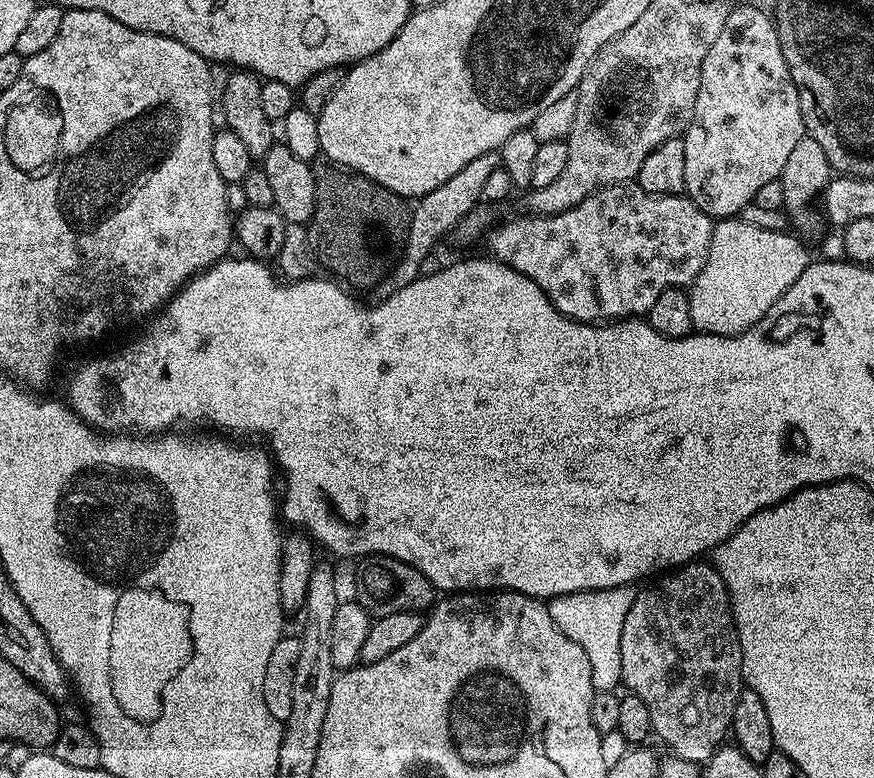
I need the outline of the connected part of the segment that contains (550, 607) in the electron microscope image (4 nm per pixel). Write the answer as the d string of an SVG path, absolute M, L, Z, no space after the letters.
M633 585L607 588L604 591L580 591L571 592L568 595L553 597L547 603L547 610L554 618L555 624L568 638L576 641L584 650L590 661L592 674L592 687L595 691L608 692L615 691L622 682L622 660L620 652L620 638L622 636L622 626L626 620L626 614L630 610L637 595L637 589Z

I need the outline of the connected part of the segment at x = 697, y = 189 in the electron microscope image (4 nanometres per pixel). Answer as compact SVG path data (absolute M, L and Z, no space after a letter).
M720 40L711 41L708 53L704 59L704 64L700 68L700 89L697 98L690 108L692 114L692 125L688 128L688 133L682 136L684 142L684 153L686 154L686 170L684 171L684 186L686 196L691 203L695 204L702 212L707 212L713 218L732 218L737 215L739 208L751 205L756 198L756 191L767 182L768 179L777 175L778 169L787 162L797 142L805 135L806 125L804 114L800 110L800 89L792 80L792 75L787 64L777 62L777 64L763 64L760 60L732 60L728 52L724 52L724 44Z

